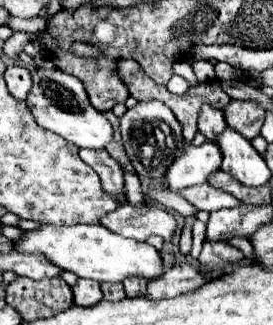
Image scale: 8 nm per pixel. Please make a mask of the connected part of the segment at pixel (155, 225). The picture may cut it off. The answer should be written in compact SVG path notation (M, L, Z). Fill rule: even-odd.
M147 203L119 205L115 211L107 213L101 219L101 225L105 225L113 233L133 237L137 241L145 241L151 235L159 235L171 241L177 229L175 217L169 211Z

